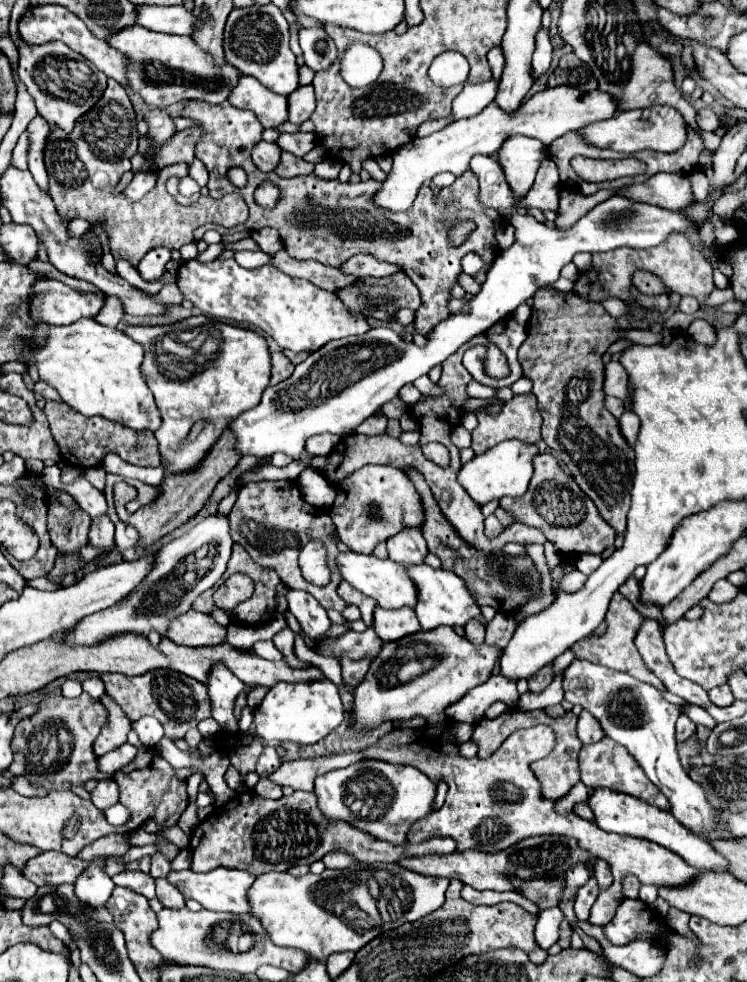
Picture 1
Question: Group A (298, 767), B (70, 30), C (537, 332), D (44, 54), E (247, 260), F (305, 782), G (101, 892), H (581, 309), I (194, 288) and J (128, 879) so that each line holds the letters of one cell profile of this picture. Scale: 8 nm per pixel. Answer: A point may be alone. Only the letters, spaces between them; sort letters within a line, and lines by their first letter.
A F
B
C H
D
E
G
I
J

